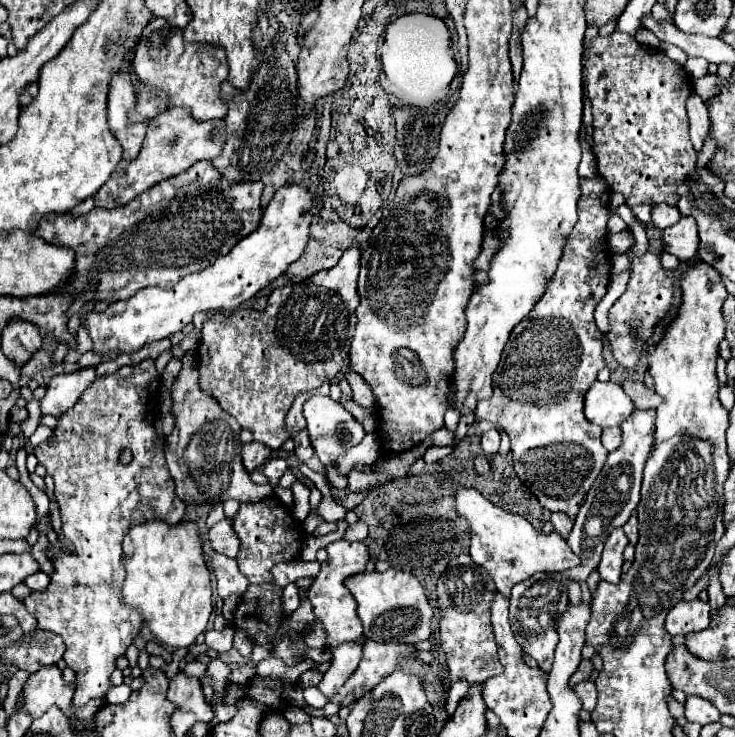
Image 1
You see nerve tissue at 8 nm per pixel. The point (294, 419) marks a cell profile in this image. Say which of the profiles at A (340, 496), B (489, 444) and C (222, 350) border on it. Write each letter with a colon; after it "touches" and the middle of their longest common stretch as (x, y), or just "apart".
A: apart
B: apart
C: touches (287, 412)

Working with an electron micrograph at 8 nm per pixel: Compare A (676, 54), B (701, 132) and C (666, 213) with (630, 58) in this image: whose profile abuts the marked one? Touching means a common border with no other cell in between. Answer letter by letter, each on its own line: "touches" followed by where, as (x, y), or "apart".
A: touches (669, 58)
B: touches (688, 123)
C: touches (664, 203)

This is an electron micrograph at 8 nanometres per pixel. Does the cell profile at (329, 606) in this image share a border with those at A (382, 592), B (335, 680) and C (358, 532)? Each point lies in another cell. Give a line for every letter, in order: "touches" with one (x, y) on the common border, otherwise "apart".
A: touches (354, 599)
B: touches (346, 642)
C: touches (352, 541)

